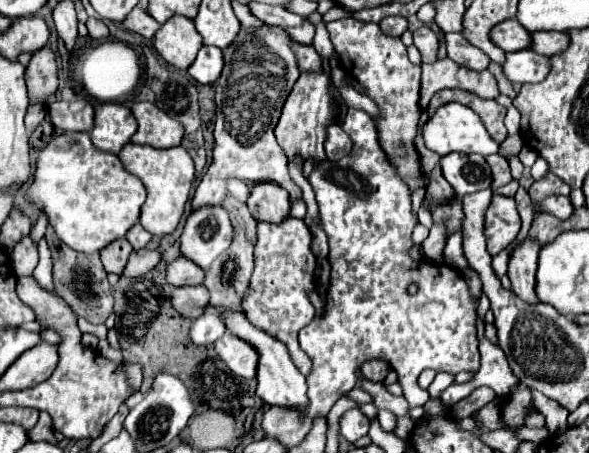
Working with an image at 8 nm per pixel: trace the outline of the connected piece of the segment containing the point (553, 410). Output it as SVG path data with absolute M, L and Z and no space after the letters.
M532 391L532 403L546 417L546 427L550 435L564 433L568 429L568 423L566 423L568 411L560 403L548 399L546 395L538 395L538 391Z

